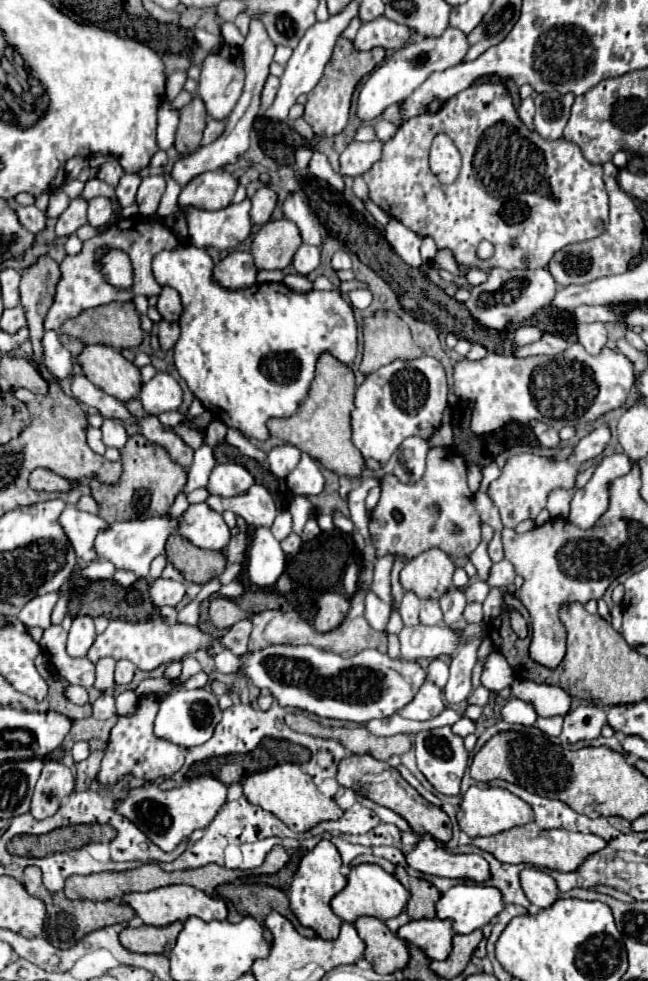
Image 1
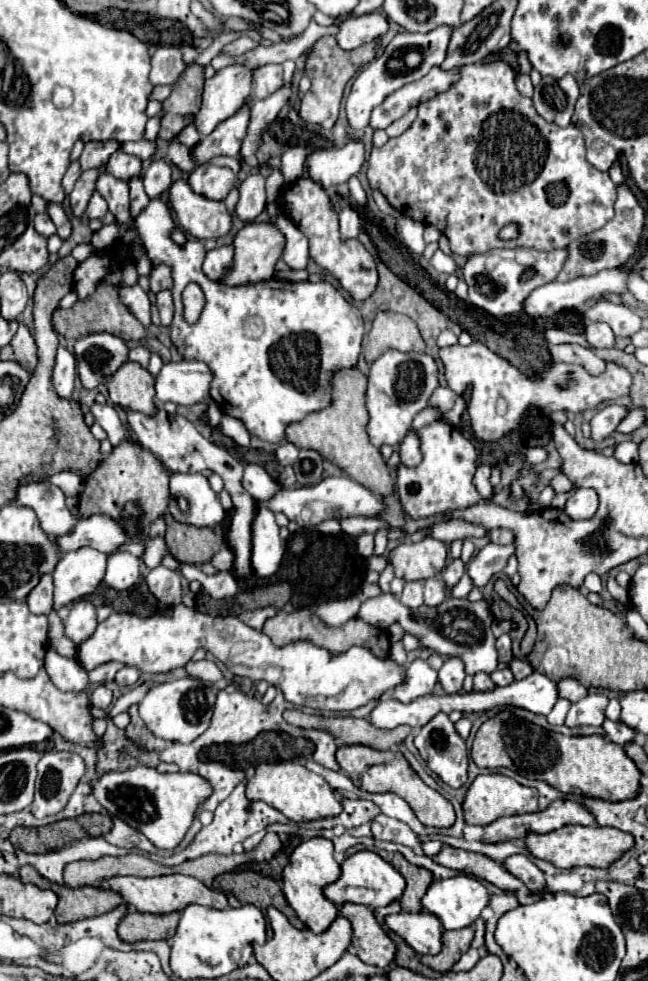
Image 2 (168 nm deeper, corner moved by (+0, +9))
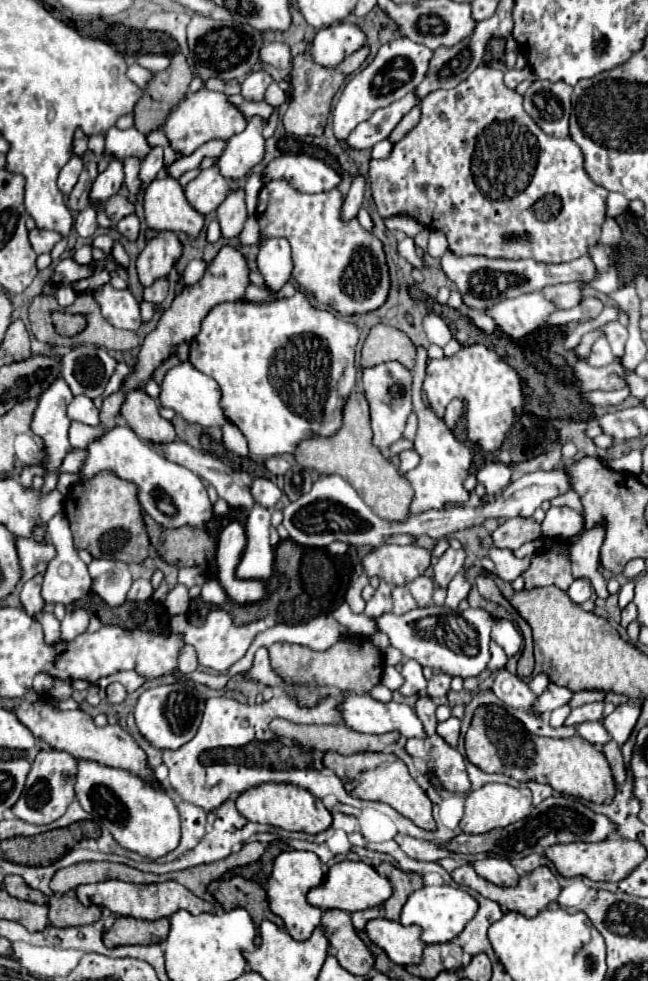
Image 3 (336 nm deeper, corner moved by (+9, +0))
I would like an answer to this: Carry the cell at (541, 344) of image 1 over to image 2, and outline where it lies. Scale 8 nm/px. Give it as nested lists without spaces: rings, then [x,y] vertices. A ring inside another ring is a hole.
[[[561,344],[561,346],[549,346],[549,352],[553,356],[553,360],[559,362],[567,362],[567,364],[579,364],[583,366],[587,372],[591,372],[591,376],[597,376],[603,372],[605,368],[605,360],[599,358],[595,352],[577,346],[577,344]]]

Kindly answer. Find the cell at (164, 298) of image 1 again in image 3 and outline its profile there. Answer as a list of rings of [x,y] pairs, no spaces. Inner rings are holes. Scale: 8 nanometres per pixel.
[[[162,231],[138,255],[136,269],[138,269],[140,283],[144,287],[150,287],[156,279],[168,277],[168,273],[174,267],[174,261],[180,255],[182,255],[182,245],[180,245],[176,233]]]

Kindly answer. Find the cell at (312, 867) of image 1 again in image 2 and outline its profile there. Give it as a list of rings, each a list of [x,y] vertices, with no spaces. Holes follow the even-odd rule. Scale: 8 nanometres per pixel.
[[[311,838],[301,842],[289,856],[289,864],[283,868],[283,894],[297,918],[315,934],[321,934],[339,914],[337,906],[323,896],[323,886],[335,882],[341,874],[339,864],[333,858],[333,844],[327,838]]]

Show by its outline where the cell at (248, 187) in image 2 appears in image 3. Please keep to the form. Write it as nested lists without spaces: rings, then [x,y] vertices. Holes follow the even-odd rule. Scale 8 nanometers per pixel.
[[[234,189],[224,203],[216,209],[218,215],[218,223],[222,229],[224,237],[236,237],[240,235],[248,215],[246,215],[246,205],[244,205],[244,191],[242,189]]]

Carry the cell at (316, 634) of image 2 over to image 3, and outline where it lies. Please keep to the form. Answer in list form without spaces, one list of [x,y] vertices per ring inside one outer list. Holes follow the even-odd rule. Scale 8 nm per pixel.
[[[350,635],[338,639],[326,651],[314,651],[310,647],[294,645],[294,643],[274,643],[268,647],[270,661],[286,681],[294,683],[310,683],[310,685],[328,685],[338,687],[340,691],[350,693],[368,693],[376,683],[380,683],[384,663],[380,649],[362,635]]]

